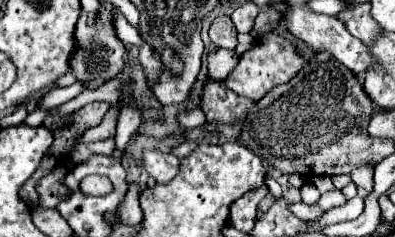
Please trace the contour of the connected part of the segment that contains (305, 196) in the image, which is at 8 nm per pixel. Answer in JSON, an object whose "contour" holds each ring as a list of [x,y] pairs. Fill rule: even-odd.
{"contour":[[[304,184],[302,188],[300,188],[300,192],[302,192],[302,202],[304,204],[316,204],[318,200],[320,200],[320,192],[314,188],[314,186],[310,186],[310,184]]]}

